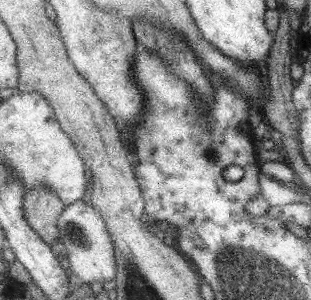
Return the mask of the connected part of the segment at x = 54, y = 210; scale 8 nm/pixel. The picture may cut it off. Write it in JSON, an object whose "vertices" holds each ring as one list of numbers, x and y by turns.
{"vertices":[[50,187,28,190,25,195,24,210,27,221,51,246,61,237,58,223,66,206,58,192]]}

